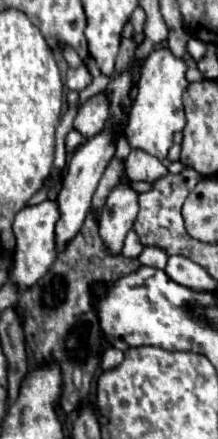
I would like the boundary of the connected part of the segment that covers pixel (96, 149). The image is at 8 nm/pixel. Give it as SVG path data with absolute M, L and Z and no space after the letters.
M106 124L104 130L92 138L88 138L84 144L80 144L68 164L68 172L64 174L64 180L62 180L62 190L58 194L58 204L60 204L60 220L56 224L56 244L58 244L58 250L64 248L64 244L76 236L76 232L80 230L80 224L84 222L84 216L88 214L88 208L90 208L90 200L92 200L92 194L96 192L96 186L108 166L108 162L114 158L116 154L116 142L120 138L124 130L124 124Z

